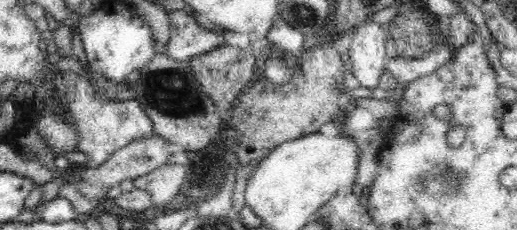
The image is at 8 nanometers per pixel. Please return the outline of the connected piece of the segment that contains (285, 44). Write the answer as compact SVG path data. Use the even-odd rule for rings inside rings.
M285 20L275 22L269 29L265 42L271 46L271 57L283 57L283 53L288 51L289 54L296 54L299 59L306 52L303 48L303 33L287 24Z

